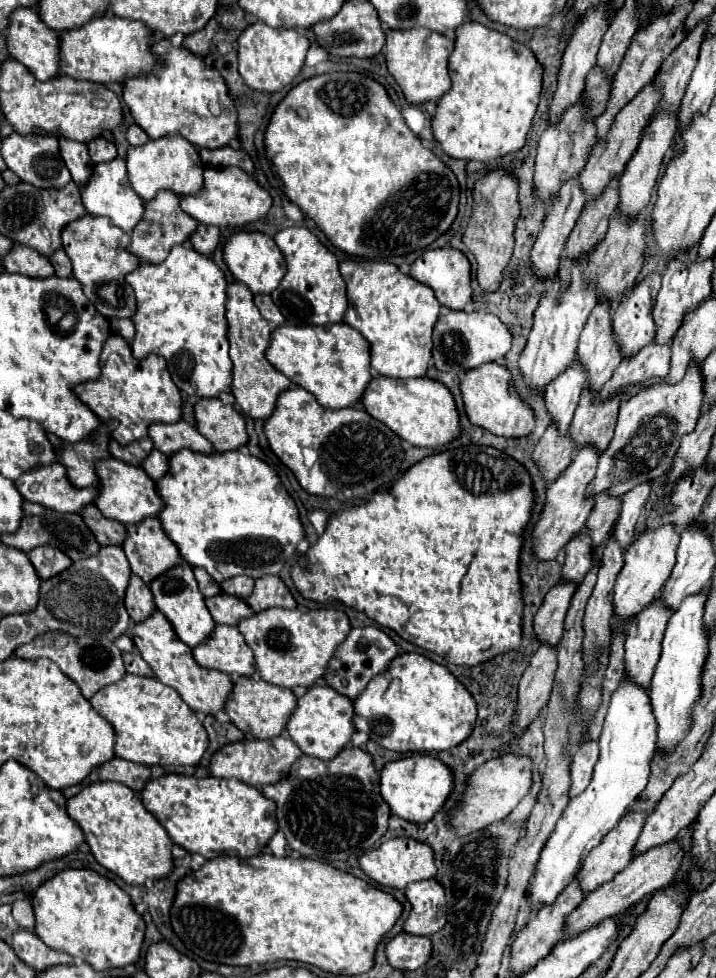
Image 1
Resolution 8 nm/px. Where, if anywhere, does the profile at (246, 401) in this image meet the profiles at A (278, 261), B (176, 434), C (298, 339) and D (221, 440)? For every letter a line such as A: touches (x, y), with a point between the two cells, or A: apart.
A: touches (246, 285)
B: apart
C: touches (274, 364)
D: touches (239, 410)

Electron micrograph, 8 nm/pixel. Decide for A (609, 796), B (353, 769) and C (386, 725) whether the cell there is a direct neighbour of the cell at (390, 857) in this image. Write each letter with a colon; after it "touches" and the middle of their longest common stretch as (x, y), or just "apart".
A: apart
B: touches (372, 849)
C: apart

